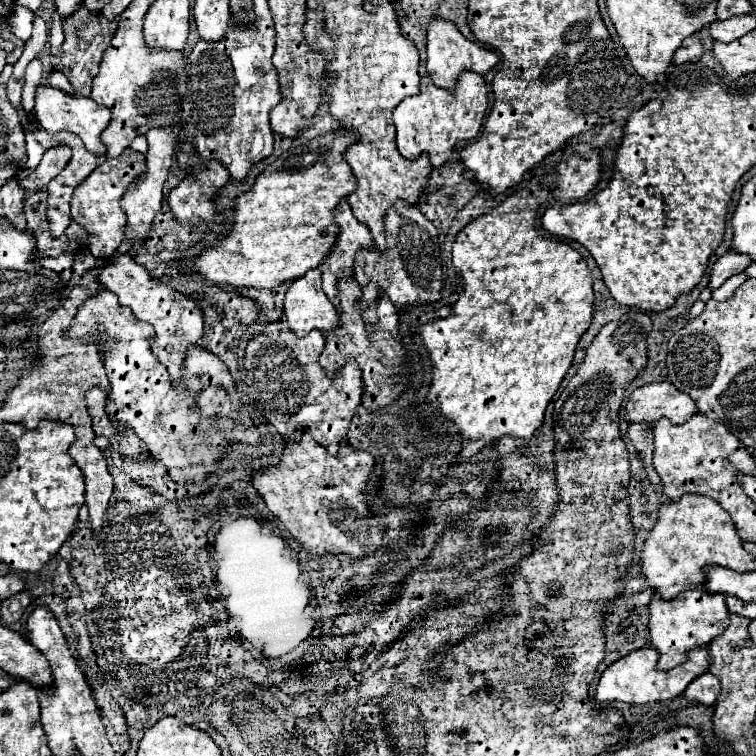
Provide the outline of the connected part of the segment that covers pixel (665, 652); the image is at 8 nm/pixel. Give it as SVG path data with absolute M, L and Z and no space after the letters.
M703 586L685 590L673 600L663 600L659 594L653 594L649 604L649 630L651 630L651 644L659 652L659 670L671 670L687 660L687 652L699 646L709 644L715 636L723 634L729 626L729 610L725 606L723 594L711 594Z

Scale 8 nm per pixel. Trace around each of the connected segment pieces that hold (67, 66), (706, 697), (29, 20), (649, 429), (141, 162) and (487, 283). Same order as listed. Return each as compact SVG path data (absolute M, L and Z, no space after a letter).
M85 6L75 10L75 14L63 18L65 42L59 48L51 48L51 64L53 64L53 68L57 72L63 72L69 78L69 82L73 84L73 88L81 96L91 96L93 76L99 70L99 62L101 62L103 50L109 46L109 40L115 36L117 24L119 22L111 22L101 12L95 14L95 12L87 10Z
M707 672L707 674L695 678L695 680L687 686L685 698L687 698L687 700L695 700L695 702L701 702L701 704L705 704L705 706L711 706L711 704L715 704L717 696L719 696L719 690L721 690L719 680L717 680L711 672Z
M15 5L8 19L11 24L11 32L26 42L32 34L34 17L35 13L27 7Z
M629 424L627 436L631 440L631 444L637 448L641 462L645 464L645 470L649 474L649 480L653 484L661 484L659 474L653 468L653 426L651 424Z
M125 150L119 158L111 158L103 162L97 170L93 170L83 184L79 184L71 198L71 216L73 220L87 230L89 235L88 249L95 258L107 258L117 252L123 242L123 226L125 214L121 208L121 198L129 190L129 186L143 176L145 172L145 156L135 150Z
M523 188L523 190L507 196L491 212L469 222L459 232L459 236L452 246L452 264L458 276L463 274L463 294L455 304L451 304L453 314L449 318L431 322L429 334L421 336L425 346L427 346L427 352L431 354L431 360L433 360L433 388L429 390L429 400L443 414L451 414L451 422L455 422L461 430L465 430L463 438L467 440L469 446L465 445L465 448L458 453L457 459L470 458L473 454L477 454L483 446L487 446L503 436L517 436L517 438L531 438L533 436L533 432L543 424L547 404L553 398L553 394L557 392L561 380L565 378L565 374L573 362L575 348L577 348L581 336L585 334L585 330L589 328L591 318L593 318L593 276L591 276L591 270L587 268L587 262L583 260L583 256L577 250L573 250L567 242L559 242L557 238L551 240L535 230L535 218L541 204L543 204L543 198L537 198L529 188Z

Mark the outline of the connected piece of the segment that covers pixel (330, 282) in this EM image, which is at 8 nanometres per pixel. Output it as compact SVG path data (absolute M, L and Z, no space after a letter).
M343 200L337 208L335 208L335 222L339 224L341 232L337 236L337 244L335 250L331 252L331 256L319 266L319 270L323 272L323 292L327 294L327 298L337 306L337 310L341 312L341 302L337 298L339 288L337 282L339 280L349 280L353 276L353 260L355 260L355 252L361 248L373 248L375 242L371 238L371 232L365 224L361 224L353 212L347 200Z

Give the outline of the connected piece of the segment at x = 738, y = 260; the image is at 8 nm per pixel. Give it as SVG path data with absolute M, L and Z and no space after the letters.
M727 252L725 256L721 256L717 260L717 264L713 266L713 274L711 274L711 282L709 282L709 288L715 290L719 288L725 280L729 280L731 276L735 274L741 274L745 272L749 266L751 266L751 258L747 258L745 254L735 254L735 252Z

